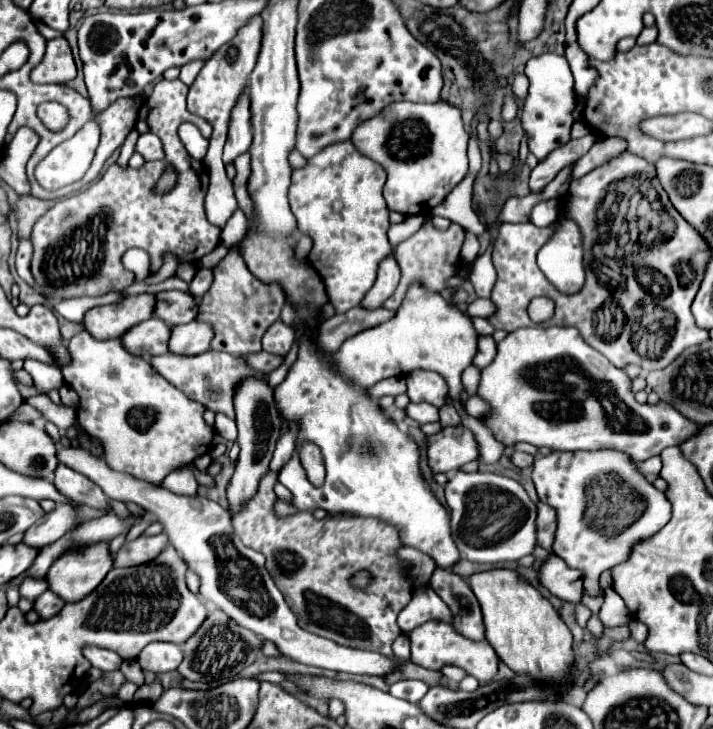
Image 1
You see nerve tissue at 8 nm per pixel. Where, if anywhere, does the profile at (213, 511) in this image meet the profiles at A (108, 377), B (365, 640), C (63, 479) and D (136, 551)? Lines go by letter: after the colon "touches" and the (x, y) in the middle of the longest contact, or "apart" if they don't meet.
A: touches (128, 473)
B: touches (331, 639)
C: touches (87, 477)
D: touches (167, 536)

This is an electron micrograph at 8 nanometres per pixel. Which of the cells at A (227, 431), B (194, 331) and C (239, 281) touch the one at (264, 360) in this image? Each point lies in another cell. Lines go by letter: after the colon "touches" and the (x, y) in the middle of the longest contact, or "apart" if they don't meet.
A: apart
B: apart
C: touches (251, 352)

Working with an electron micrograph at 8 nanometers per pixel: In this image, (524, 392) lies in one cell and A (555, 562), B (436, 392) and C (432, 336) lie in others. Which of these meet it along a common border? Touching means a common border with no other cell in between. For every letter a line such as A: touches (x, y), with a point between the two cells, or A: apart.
A: apart
B: apart
C: touches (491, 432)

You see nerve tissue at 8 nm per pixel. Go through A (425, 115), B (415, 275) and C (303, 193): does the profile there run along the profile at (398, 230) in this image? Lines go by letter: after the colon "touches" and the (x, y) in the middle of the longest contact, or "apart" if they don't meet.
A: touches (406, 215)
B: touches (409, 236)
C: touches (387, 230)

